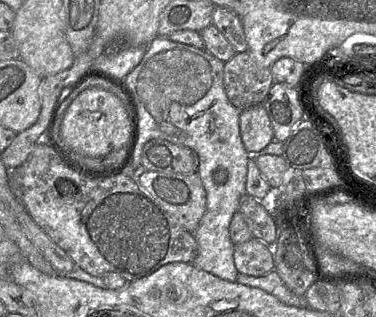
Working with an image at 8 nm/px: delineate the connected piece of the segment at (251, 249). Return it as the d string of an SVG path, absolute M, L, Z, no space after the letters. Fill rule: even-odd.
M253 237L235 246L233 260L240 274L253 277L264 276L275 268L272 247Z

